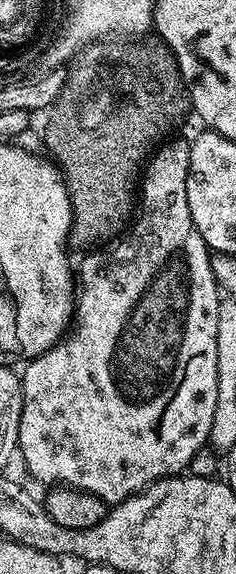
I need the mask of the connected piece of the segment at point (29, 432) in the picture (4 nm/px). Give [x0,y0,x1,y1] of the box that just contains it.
[17,139,220,503]

